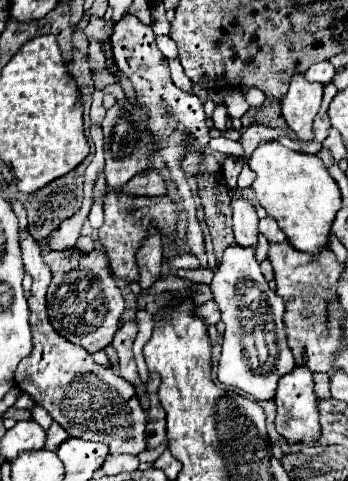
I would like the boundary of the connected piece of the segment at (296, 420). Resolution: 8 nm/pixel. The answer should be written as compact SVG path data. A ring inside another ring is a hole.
M295 366L293 372L283 376L279 380L279 388L275 394L277 404L277 418L275 426L277 432L289 442L289 444L315 444L321 436L321 422L319 422L319 408L317 408L317 396L313 392L313 374L305 366Z

